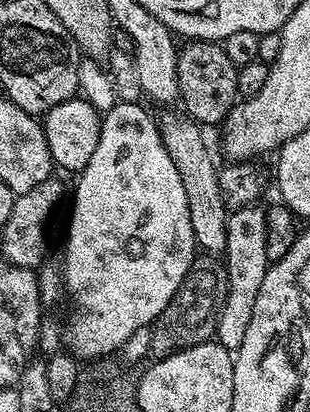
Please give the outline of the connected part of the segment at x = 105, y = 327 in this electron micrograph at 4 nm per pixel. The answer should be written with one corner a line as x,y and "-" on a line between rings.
120,99
112,109
103,114
98,148
94,150
90,163
86,163
86,167
80,170
78,180
80,182
76,185
76,198
72,201
72,218
68,221
68,238
64,241
64,289
68,292
68,301
72,304
72,310
68,313
68,326
64,329
65,346
63,345
63,348
73,358
84,363
91,363
97,358
123,350
135,330
139,328
147,330
155,322
178,291
189,269
192,268
194,264
192,256
198,253
198,246
194,239
194,231
190,227
190,207
186,207
186,191
182,187
182,179
178,176
178,167
174,167
174,159
166,155
166,147
160,138
159,124
142,106

